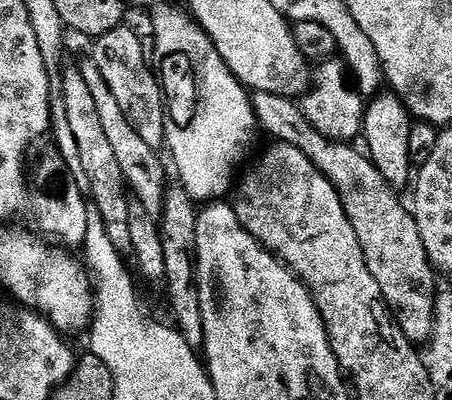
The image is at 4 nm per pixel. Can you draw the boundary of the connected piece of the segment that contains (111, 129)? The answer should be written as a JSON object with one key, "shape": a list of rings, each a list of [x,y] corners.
{"shape":[[[92,59],[79,62],[79,68],[82,78],[86,79],[86,84],[90,87],[91,94],[94,95],[96,110],[99,112],[99,119],[103,124],[103,130],[106,131],[107,140],[114,150],[115,158],[122,167],[122,175],[127,181],[127,188],[131,196],[137,197],[157,219],[162,215],[164,210],[164,194],[169,188],[170,182],[164,174],[164,165],[160,162],[161,154],[154,148],[150,147],[142,140],[142,135],[134,131],[134,127],[126,119],[122,107],[118,107],[118,99],[114,99],[114,94],[110,92],[110,87],[106,87],[106,79],[102,79],[102,71],[98,71],[98,63]]]}

